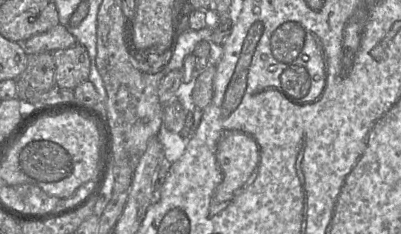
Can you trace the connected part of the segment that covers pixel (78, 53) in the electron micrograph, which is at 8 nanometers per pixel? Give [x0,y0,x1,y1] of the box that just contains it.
[53,44,90,90]

